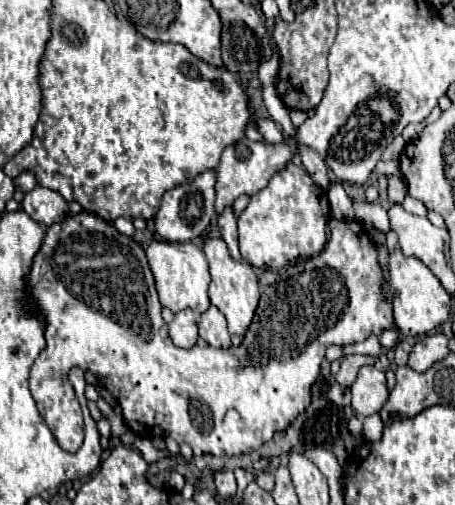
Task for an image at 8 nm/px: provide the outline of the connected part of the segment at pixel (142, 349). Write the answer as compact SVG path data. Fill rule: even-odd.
M87 211L67 217L63 223L53 223L47 229L47 237L35 255L29 273L29 287L31 307L39 311L47 323L47 345L31 367L29 387L47 427L69 453L75 453L84 439L81 406L69 381L69 371L73 367L85 367L95 373L99 385L117 399L123 419L135 435L173 437L177 443L187 443L195 457L205 453L217 457L241 455L267 443L275 431L285 429L305 411L311 401L311 385L321 375L327 347L343 347L369 335L379 337L393 327L391 291L387 273L379 263L377 247L361 223L339 219L329 221L329 237L319 255L281 271L279 279L263 289L253 323L237 349L231 347L223 351L197 345L191 349L175 347L167 323L161 319L161 305L157 301L157 289L145 251L111 223ZM229 409L235 409L241 419L229 419Z

